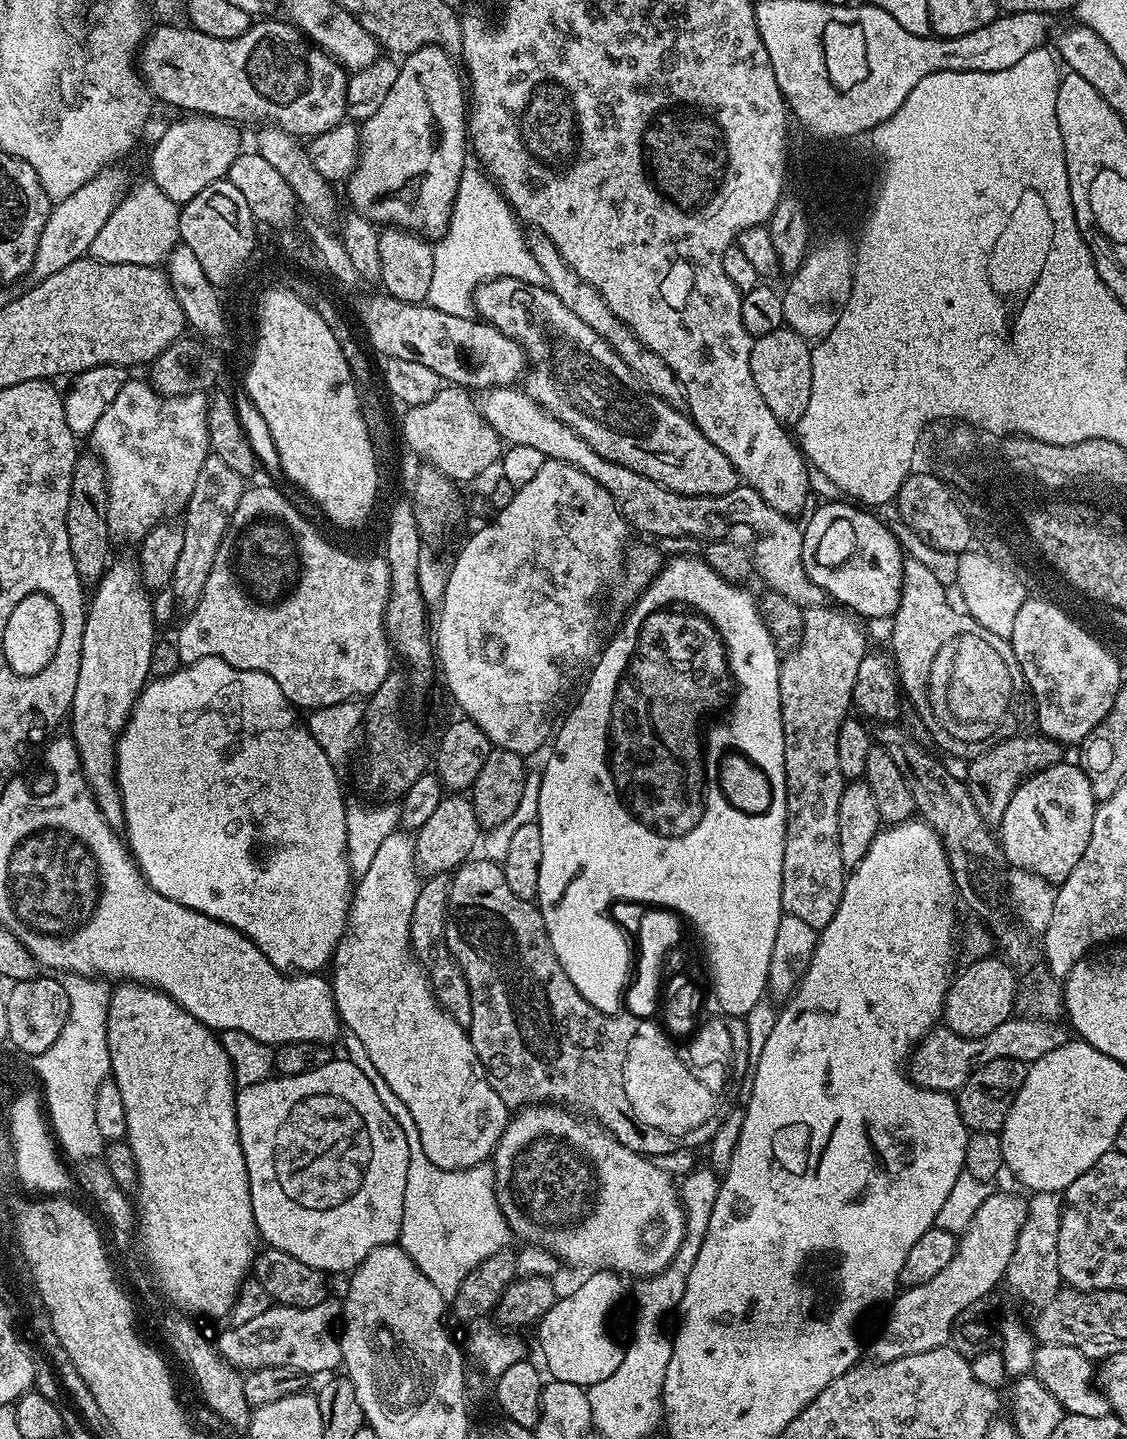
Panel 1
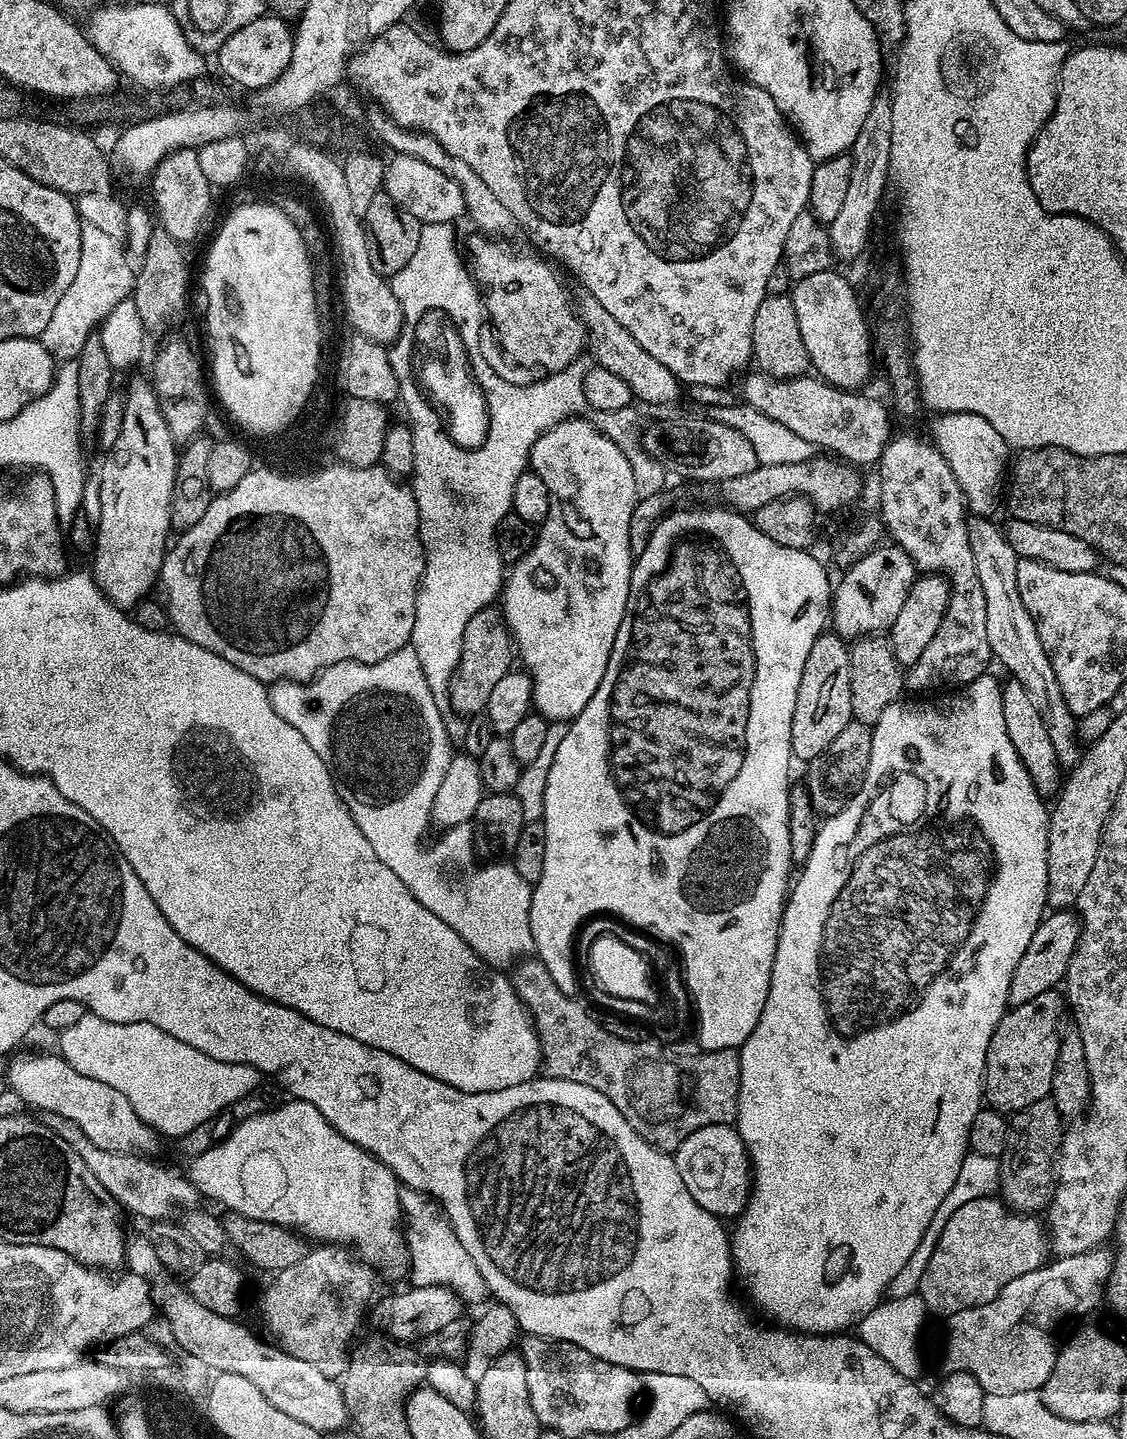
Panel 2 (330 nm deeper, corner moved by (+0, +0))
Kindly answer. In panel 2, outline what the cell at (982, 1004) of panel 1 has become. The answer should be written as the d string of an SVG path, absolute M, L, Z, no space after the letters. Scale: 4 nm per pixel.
M1052 910L1045 915L1038 930L1034 930L1034 938L1030 938L1030 946L1026 946L1026 954L1022 954L1022 962L1018 962L1018 970L1014 970L1014 978L1010 980L1008 1003L1011 1007L1017 1008L1022 1002L1030 1002L1030 998L1038 998L1038 994L1053 991L1056 983L1067 977L1074 950L1080 941L1080 929L1080 918L1075 911Z

